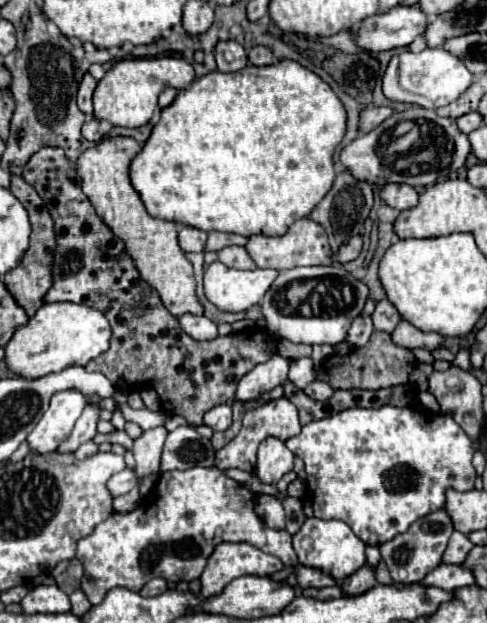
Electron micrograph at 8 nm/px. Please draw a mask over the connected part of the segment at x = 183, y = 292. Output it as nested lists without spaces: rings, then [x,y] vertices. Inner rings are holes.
[[[128,136],[104,138],[96,146],[80,154],[76,162],[76,174],[80,176],[82,190],[96,208],[96,214],[104,224],[126,244],[126,252],[134,260],[140,276],[148,282],[162,298],[164,306],[172,316],[182,314],[202,314],[202,306],[196,298],[196,280],[192,274],[192,264],[186,260],[182,248],[178,246],[178,230],[174,222],[152,218],[138,192],[130,184],[128,166],[130,160],[140,152],[140,144]]]

